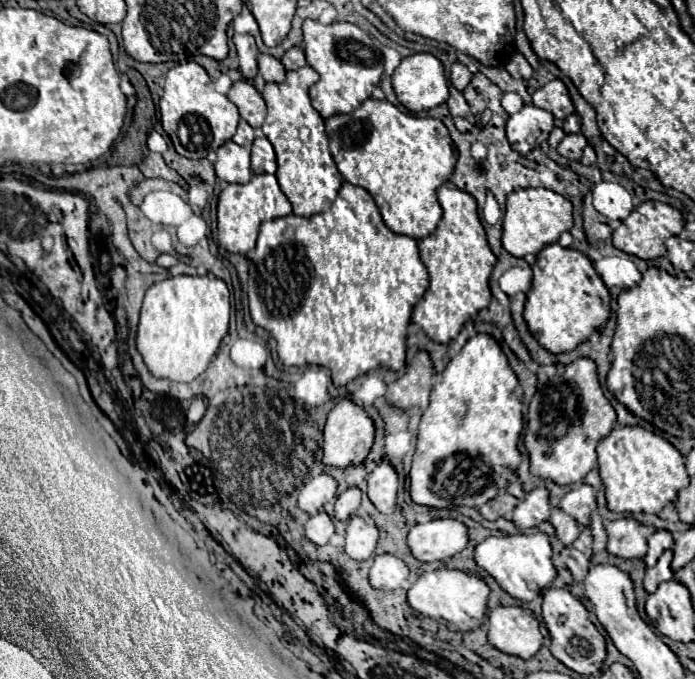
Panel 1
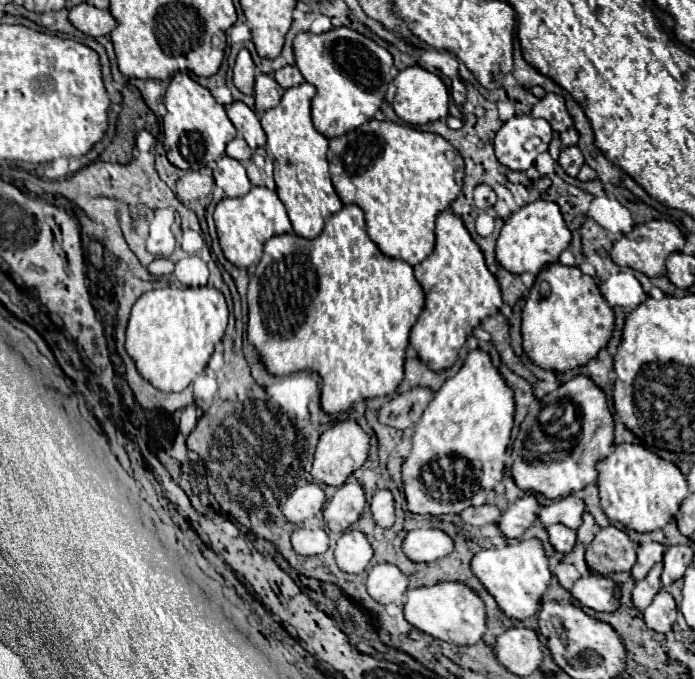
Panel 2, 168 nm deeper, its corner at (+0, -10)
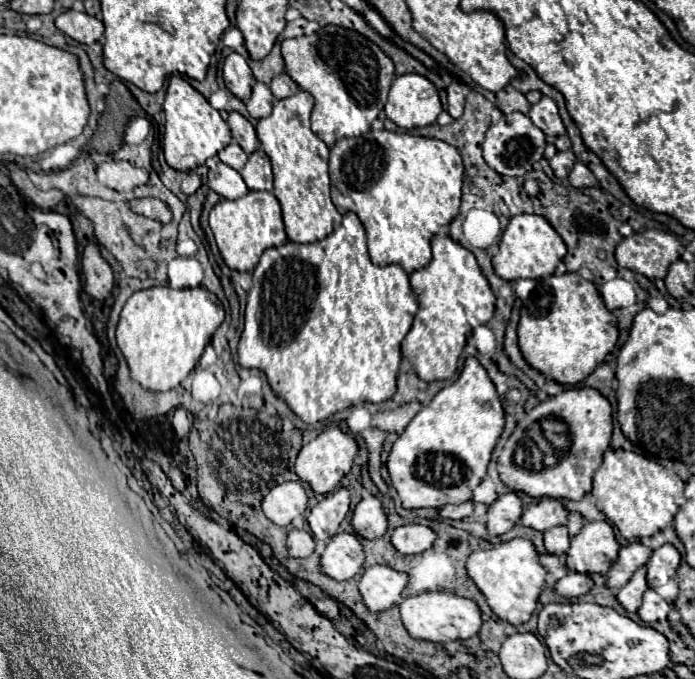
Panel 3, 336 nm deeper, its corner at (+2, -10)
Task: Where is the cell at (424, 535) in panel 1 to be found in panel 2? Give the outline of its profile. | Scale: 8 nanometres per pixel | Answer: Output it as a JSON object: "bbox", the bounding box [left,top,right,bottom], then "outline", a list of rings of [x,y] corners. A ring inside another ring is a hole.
{"bbox":[403,530,453,562],"outline":[[[413,530],[403,542],[403,552],[413,562],[435,562],[453,550],[453,538],[443,530]]]}

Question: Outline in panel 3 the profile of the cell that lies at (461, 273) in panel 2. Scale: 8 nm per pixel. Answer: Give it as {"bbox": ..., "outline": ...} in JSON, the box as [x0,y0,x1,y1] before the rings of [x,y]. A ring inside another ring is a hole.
{"bbox":[401,236,495,382],"outline":[[[435,236],[431,250],[431,264],[409,276],[411,292],[417,298],[417,314],[401,342],[401,356],[411,362],[415,374],[425,382],[449,380],[457,370],[459,354],[471,330],[487,324],[495,314],[495,294],[481,274],[475,256],[449,236]]]}

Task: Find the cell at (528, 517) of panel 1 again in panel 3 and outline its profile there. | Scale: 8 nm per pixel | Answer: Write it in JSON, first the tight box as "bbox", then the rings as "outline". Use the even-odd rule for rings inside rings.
{"bbox":[487,492,521,536],"outline":[[[515,492],[501,494],[487,510],[487,532],[489,536],[499,536],[511,530],[521,518],[521,500]]]}

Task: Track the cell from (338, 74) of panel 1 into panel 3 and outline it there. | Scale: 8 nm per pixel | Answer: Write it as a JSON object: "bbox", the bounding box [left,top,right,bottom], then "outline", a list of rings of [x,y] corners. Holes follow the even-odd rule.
{"bbox":[281,26,395,148],"outline":[[[325,26],[319,28],[313,36],[299,36],[281,42],[281,54],[285,62],[287,74],[297,82],[297,86],[309,92],[315,98],[315,108],[311,114],[311,130],[331,148],[341,138],[355,138],[371,130],[373,120],[379,116],[387,102],[389,86],[395,78],[393,62],[389,56],[373,44],[369,38],[361,36],[359,32],[339,28],[339,26]]]}

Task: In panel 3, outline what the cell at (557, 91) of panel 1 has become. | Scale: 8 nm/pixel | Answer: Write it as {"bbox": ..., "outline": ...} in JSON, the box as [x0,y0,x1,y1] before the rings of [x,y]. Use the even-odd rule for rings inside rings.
{"bbox":[529,96,565,136],"outline":[[[543,96],[537,104],[533,104],[533,108],[529,112],[529,118],[547,136],[563,136],[565,134],[565,126],[561,122],[559,110],[557,110],[555,102],[549,96]]]}

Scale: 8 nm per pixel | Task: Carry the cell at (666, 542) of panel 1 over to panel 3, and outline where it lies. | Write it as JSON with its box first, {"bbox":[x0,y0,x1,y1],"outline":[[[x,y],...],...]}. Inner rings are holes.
{"bbox":[605,542,651,590],"outline":[[[633,542],[633,544],[623,546],[617,554],[617,560],[613,562],[613,568],[609,568],[609,572],[605,572],[607,586],[611,590],[619,590],[621,586],[625,586],[627,580],[633,576],[633,572],[639,566],[647,564],[649,554],[651,554],[651,550],[647,546],[643,546],[641,542]]]}

